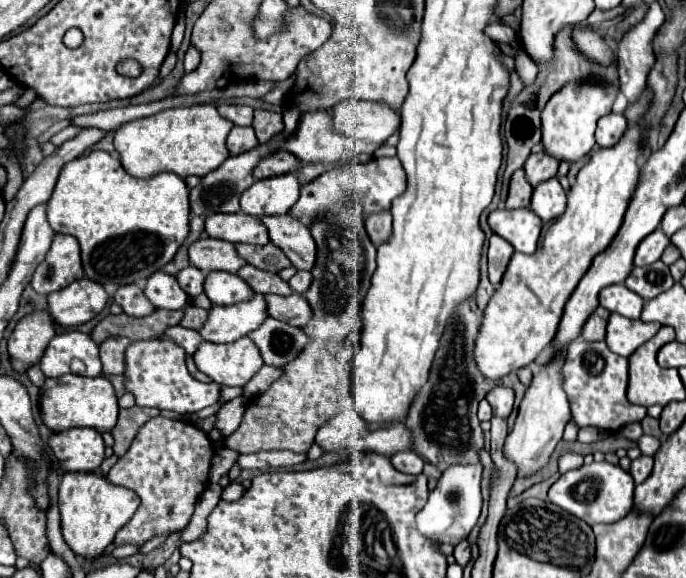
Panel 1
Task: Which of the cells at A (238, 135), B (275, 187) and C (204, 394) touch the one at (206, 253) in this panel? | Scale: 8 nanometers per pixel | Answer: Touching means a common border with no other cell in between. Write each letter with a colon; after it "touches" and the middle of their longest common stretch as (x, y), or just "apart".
A: apart
B: apart
C: apart

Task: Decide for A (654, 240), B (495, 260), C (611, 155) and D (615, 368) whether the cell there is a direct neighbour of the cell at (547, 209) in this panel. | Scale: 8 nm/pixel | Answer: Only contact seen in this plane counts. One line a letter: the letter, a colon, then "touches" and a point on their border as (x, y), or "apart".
A: apart
B: apart
C: touches (562, 213)
D: apart

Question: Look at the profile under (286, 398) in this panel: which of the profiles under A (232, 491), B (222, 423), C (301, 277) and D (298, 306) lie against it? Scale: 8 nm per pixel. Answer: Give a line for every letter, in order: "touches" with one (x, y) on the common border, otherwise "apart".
A: apart
B: touches (240, 421)
C: touches (310, 283)
D: touches (309, 307)

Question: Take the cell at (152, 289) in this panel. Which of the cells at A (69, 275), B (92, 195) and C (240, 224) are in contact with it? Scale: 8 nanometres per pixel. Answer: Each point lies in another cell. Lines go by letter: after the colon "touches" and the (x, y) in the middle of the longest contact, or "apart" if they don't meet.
A: apart
B: touches (151, 275)
C: apart

